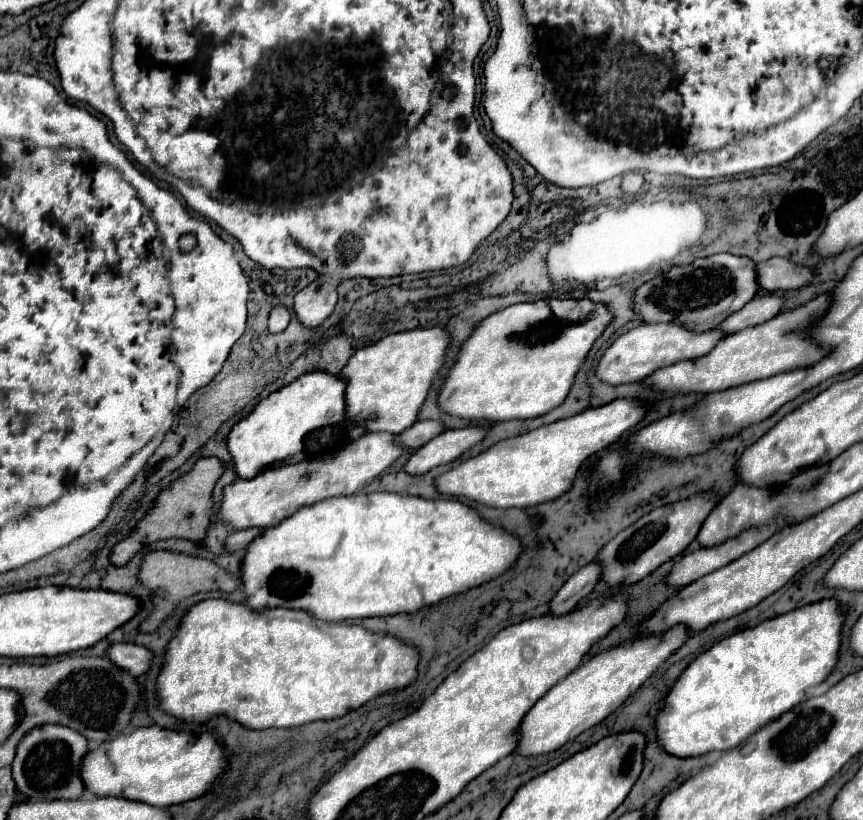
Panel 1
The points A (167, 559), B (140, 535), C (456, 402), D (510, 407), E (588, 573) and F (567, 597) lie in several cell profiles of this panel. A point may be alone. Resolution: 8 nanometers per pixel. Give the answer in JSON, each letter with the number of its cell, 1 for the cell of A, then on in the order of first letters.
{"A":1,"B":2,"C":3,"D":3,"E":4,"F":4}

